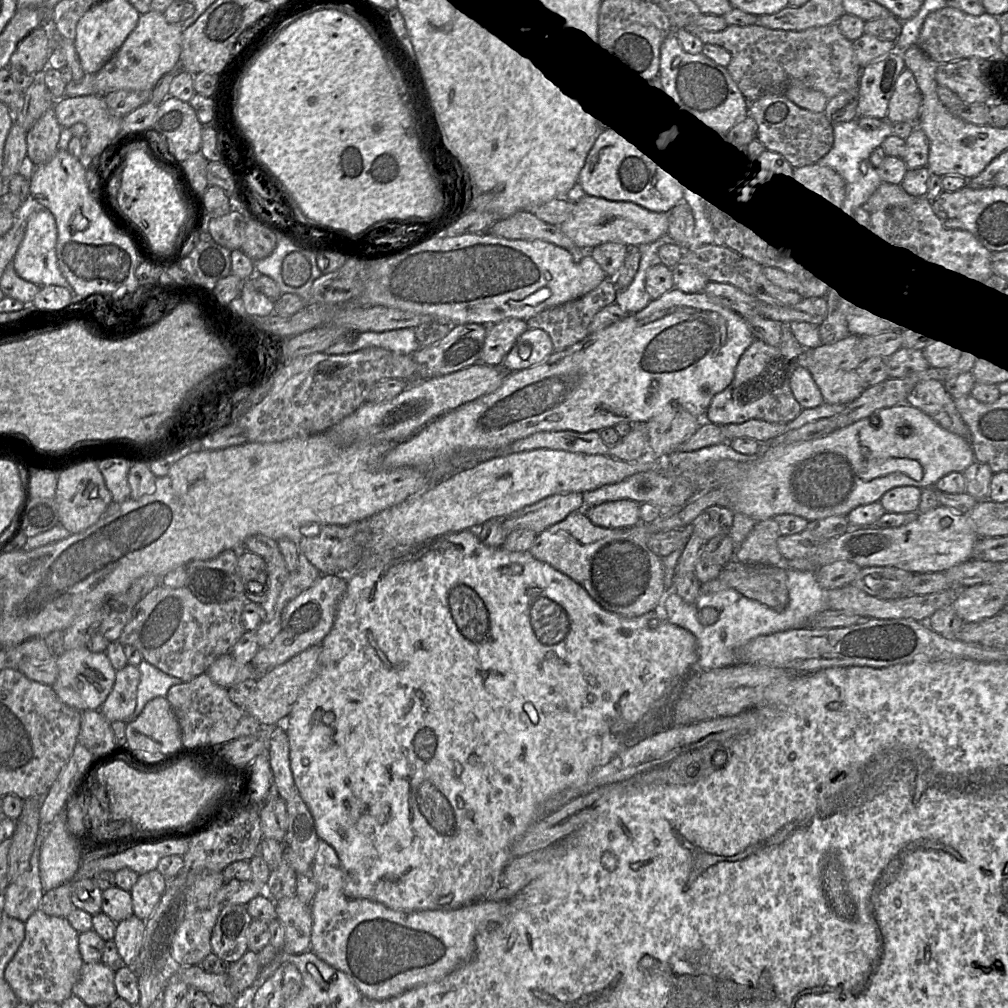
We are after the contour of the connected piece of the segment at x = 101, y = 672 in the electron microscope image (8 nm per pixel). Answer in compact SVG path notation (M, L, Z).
M87 647L65 650L56 658L56 665L58 674L51 687L63 703L80 712L103 705L116 678L116 670L106 652L93 653Z

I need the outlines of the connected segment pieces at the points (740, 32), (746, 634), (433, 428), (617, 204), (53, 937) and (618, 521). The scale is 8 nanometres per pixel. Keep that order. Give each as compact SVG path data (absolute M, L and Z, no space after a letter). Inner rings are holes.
M692 23L687 25L685 29L704 44L709 43L723 47L730 53L731 61L726 69L749 103L766 95L783 94L786 87L792 82L802 82L822 92L827 99L842 92L858 90L863 68L855 56L853 42L840 32L837 23L813 27L804 31L769 29L756 24L748 26L731 25L722 31L709 32Z
M684 547L662 557L668 591L659 606L666 606L668 620L691 632L698 646L698 669L725 667L735 662L735 652L754 638L792 629L806 628L808 620L816 614L829 609L827 590L817 581L816 571L799 571L787 568L789 603L782 611L776 611L757 600L751 599L729 588L716 593L700 594L696 605L686 602L675 590L676 566ZM713 607L720 612L720 619L712 625L700 621L700 610Z
M674 286L671 290L653 299L644 309L628 314L625 318L617 321L599 331L590 332L581 341L553 353L543 362L514 372L508 372L501 386L480 398L464 403L459 407L432 420L409 439L394 445L383 457L381 465L386 469L400 467L414 467L419 469L435 468L444 461L449 460L452 455L470 449L497 449L506 446L518 439L525 438L541 431L563 431L572 430L576 432L600 431L607 427L614 427L624 421L632 423L646 423L653 417L661 414L664 408L672 403L677 404L696 417L704 417L715 394L731 383L736 375L741 356L756 338L756 330L744 316L731 308L731 303L708 296L705 292L687 293Z
M590 195L574 203L571 215L560 225L561 231L584 250L606 242L618 242L626 246L645 245L668 234L668 228L669 211L654 212L633 202L611 201Z
M36 910L25 921L25 937L18 950L7 964L4 978L20 1002L32 1005L38 1001L62 1003L72 995L72 988L77 982L81 967L84 964L78 947L79 933L63 917L49 916Z
M631 499L604 502L586 511L595 525L608 529L632 527L641 522L640 503Z

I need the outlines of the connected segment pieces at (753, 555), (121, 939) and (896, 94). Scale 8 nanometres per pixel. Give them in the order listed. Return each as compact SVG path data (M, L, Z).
M775 518L757 521L751 533L736 549L735 559L743 563L783 565L786 559L780 553L777 546L777 541L780 536L782 536L782 534Z
M135 914L117 923L114 942L125 965L130 965L142 946L146 921Z
M905 68L899 75L889 100L886 120L891 124L898 122L917 124L921 105L922 95L915 77L908 68Z

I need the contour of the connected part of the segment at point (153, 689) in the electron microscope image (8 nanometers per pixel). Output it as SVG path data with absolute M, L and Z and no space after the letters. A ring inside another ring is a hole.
M144 659L140 662L138 668L140 671L140 682L137 689L136 708L126 723L135 720L147 702L156 697L166 697L170 687L183 683L180 678L164 673Z

